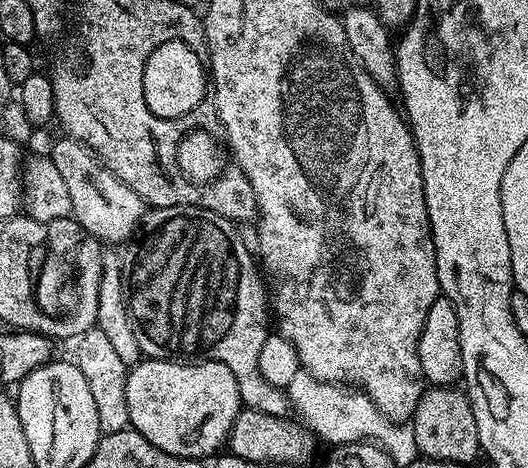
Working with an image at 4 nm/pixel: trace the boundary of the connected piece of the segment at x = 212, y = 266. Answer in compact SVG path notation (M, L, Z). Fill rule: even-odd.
M183 210L178 214L168 215L171 217L148 238L135 269L129 272L129 307L140 353L147 358L206 358L221 362L237 378L243 408L287 416L288 393L265 382L257 366L257 354L269 335L269 293L252 249L247 249L242 234L235 229L238 227L217 212Z

